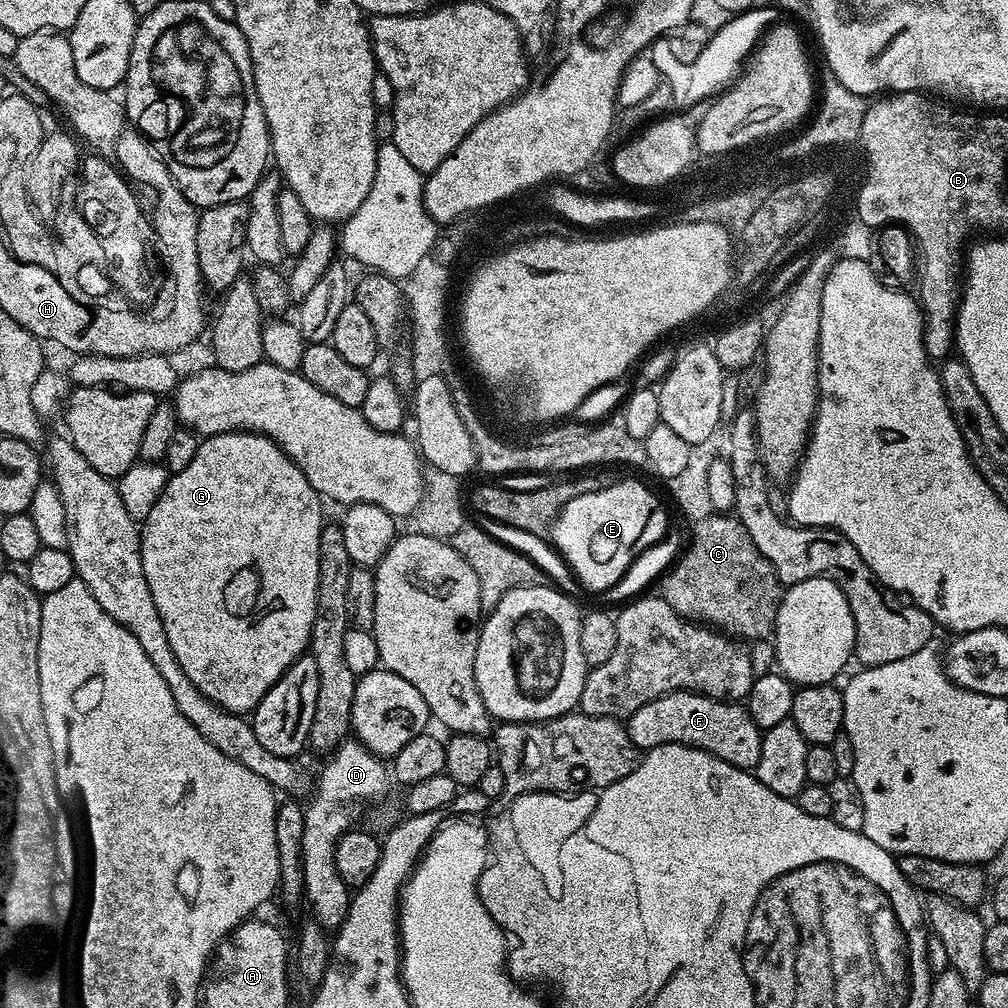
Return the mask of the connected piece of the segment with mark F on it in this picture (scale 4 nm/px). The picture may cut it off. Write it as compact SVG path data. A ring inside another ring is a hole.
M671 692L662 698L654 698L654 702L646 702L642 710L628 717L626 727L634 746L641 750L667 744L684 744L687 748L708 752L714 758L722 758L722 762L730 762L730 766L745 770L755 770L758 754L762 754L762 729L756 725L754 718L750 718L747 707L740 702L715 700L700 692Z

